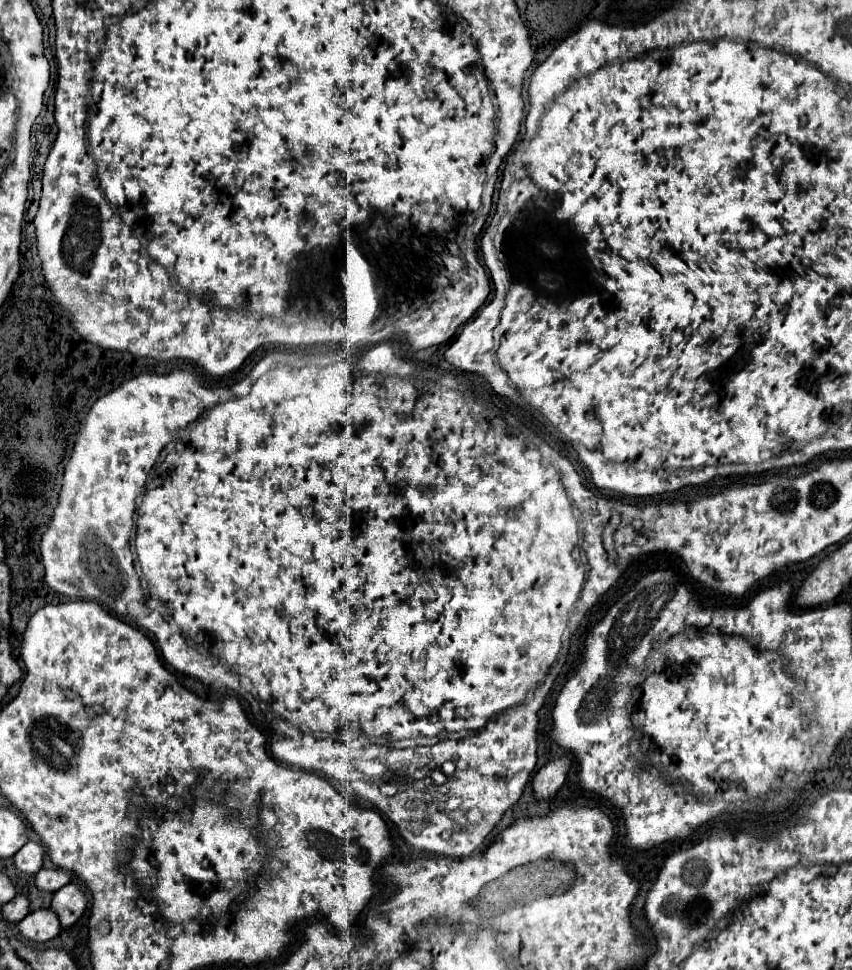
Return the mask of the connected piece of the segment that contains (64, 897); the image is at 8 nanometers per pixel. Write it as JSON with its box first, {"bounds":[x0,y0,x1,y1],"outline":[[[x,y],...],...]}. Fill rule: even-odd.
{"bounds":[51,883,87,929],"outline":[[[69,883],[53,893],[51,911],[59,917],[59,923],[63,929],[71,927],[83,915],[85,907],[87,907],[87,899],[75,883]]]}

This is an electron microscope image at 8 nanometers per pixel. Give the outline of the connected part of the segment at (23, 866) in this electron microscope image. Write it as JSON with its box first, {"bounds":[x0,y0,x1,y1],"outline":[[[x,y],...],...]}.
{"bounds":[13,843,43,875],"outline":[[[25,843],[15,855],[13,855],[13,863],[15,867],[25,873],[25,875],[35,875],[41,867],[43,867],[43,847],[39,843]]]}

